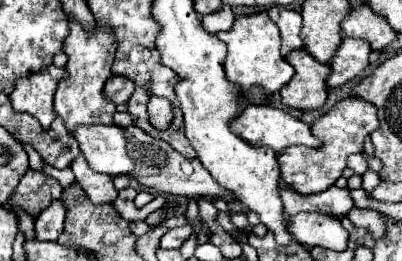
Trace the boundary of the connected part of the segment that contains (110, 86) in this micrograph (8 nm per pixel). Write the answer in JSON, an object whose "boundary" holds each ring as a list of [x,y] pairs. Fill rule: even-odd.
{"boundary":[[[110,76],[106,86],[104,86],[104,94],[108,94],[108,98],[112,98],[112,102],[118,104],[126,104],[130,100],[134,92],[134,82],[122,76]]]}

